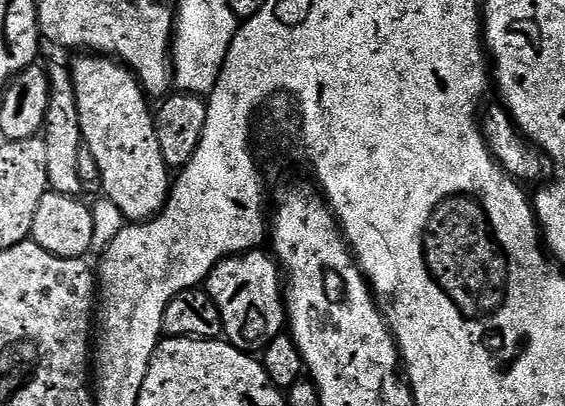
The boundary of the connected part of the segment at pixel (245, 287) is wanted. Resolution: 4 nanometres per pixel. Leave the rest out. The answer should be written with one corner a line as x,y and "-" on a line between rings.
252,249
235,257
225,257
206,275
208,296
220,310
223,338
239,351
249,353
263,352
286,327
281,268
271,254
259,255
258,252

